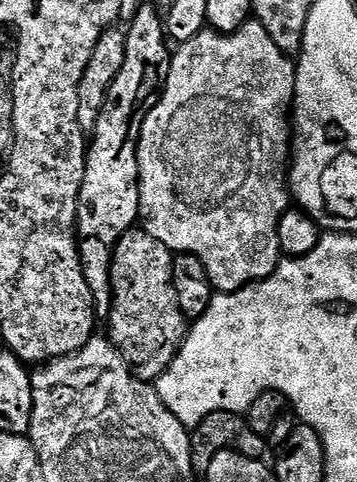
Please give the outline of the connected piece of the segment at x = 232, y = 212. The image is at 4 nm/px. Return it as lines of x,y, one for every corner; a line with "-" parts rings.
256,19
245,21
243,27
239,27
234,33
219,33
215,29
206,28
204,33
195,35
195,39
180,42
176,46
169,63
169,74
157,102
151,106
145,122
141,124
141,134
137,140
137,182
143,228
152,237
159,239
159,243
166,245
170,253
190,253
198,257
203,267
207,267
209,281
217,293
234,293
246,289
248,285
254,285
264,277
270,277
283,260
279,247
279,219
283,219
283,215
291,207
291,106
296,78
297,66
290,54
284,53
277,46
275,39
267,35
267,27
263,27
263,23

